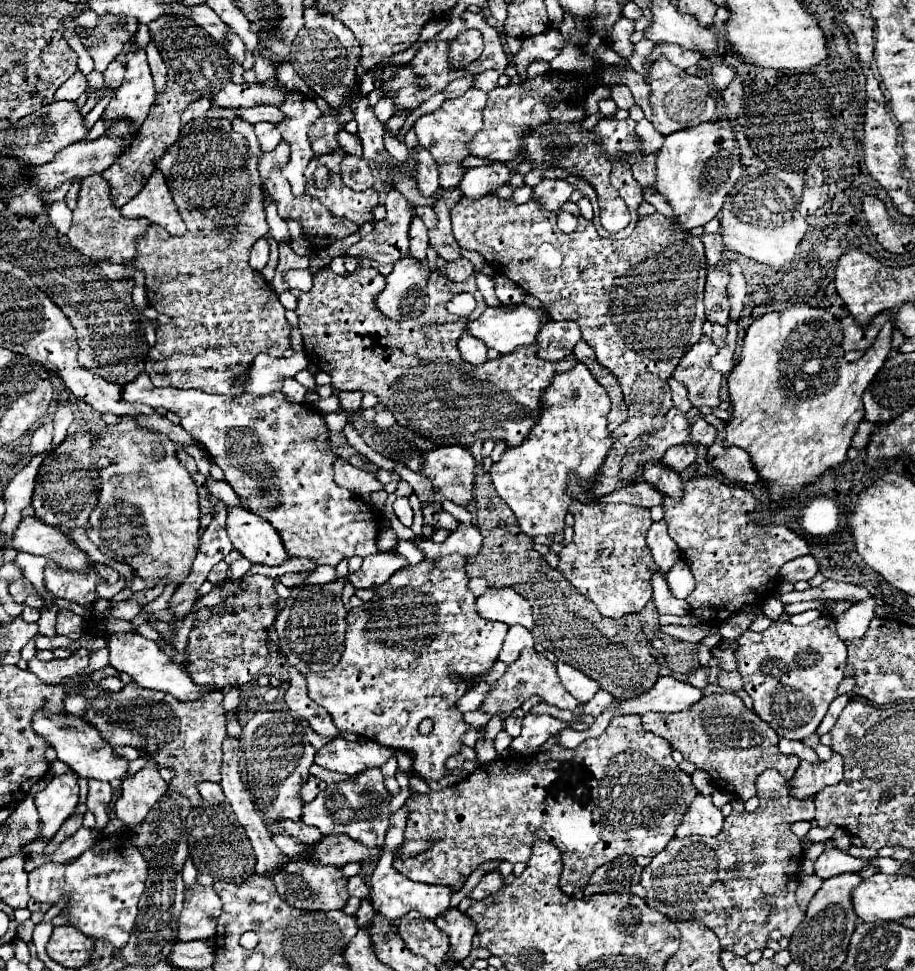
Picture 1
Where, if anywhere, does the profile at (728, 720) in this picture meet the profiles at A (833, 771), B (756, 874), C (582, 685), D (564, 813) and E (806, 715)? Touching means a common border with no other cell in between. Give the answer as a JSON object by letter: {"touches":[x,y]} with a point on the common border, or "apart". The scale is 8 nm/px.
{"A":{"touches":[795,771]},"B":{"touches":[767,769]},"C":"apart","D":{"touches":[654,732]},"E":{"touches":[766,723]}}

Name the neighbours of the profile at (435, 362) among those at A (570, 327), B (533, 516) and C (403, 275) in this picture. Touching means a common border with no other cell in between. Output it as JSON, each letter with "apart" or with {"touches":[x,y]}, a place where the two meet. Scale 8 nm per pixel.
{"A":{"touches":[547,359]},"B":{"touches":[541,404]},"C":{"touches":[402,319]}}

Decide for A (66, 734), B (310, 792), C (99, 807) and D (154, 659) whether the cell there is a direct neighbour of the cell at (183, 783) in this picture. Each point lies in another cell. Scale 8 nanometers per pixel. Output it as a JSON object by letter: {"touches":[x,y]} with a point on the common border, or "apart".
{"A":{"touches":[99,732]},"B":"apart","C":"apart","D":{"touches":[173,694]}}

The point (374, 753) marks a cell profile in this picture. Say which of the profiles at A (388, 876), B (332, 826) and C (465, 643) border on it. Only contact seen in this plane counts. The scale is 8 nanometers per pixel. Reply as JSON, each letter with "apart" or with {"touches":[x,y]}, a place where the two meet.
{"A":"apart","B":{"touches":[364,771]},"C":{"touches":[380,743]}}

